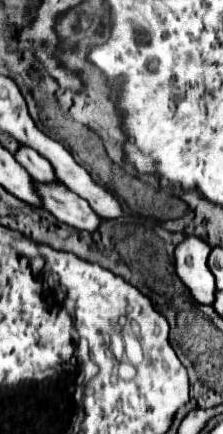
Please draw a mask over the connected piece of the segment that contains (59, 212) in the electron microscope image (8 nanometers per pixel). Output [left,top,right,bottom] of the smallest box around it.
[33,181,101,231]

